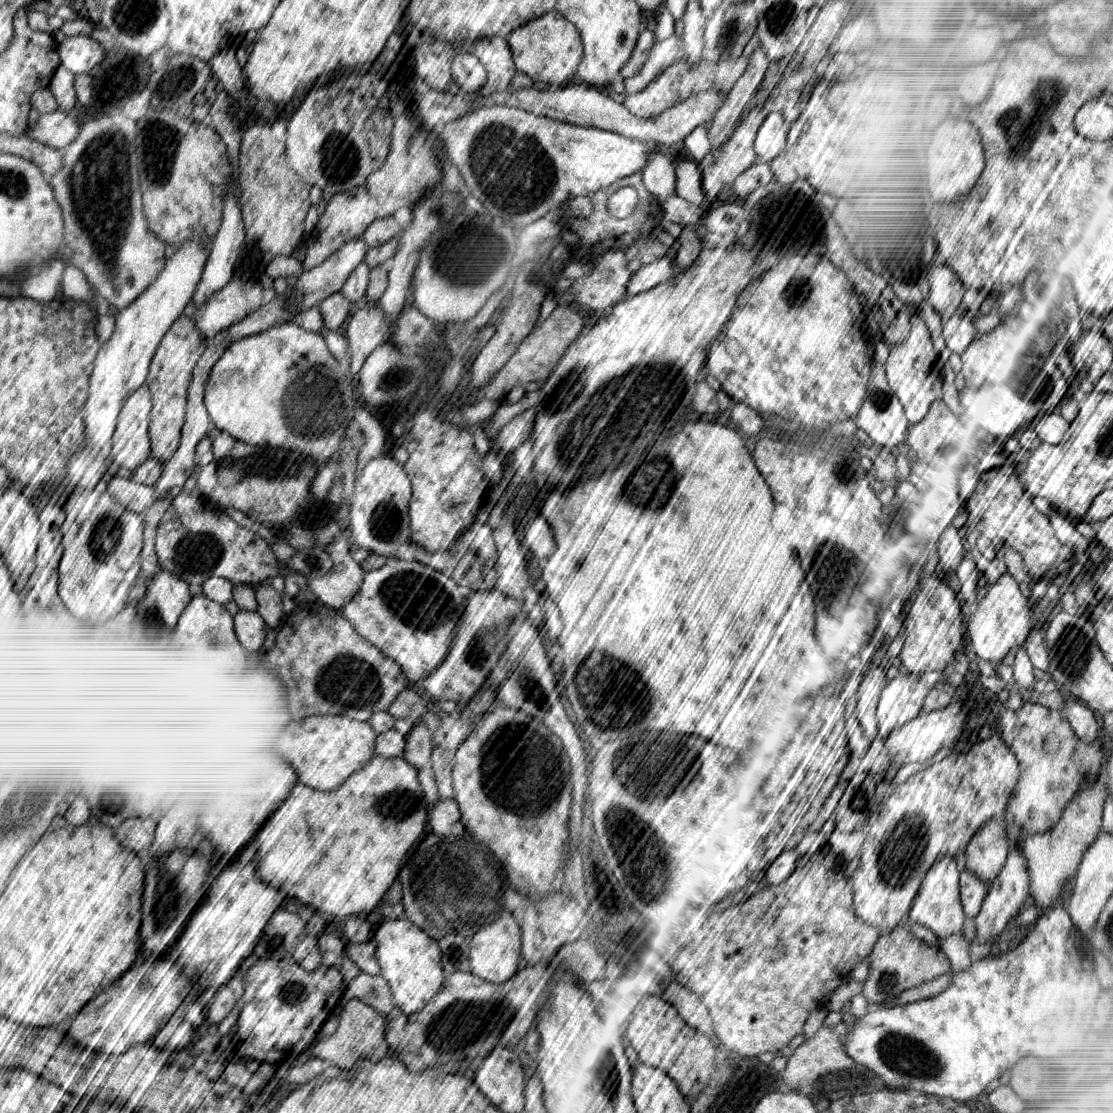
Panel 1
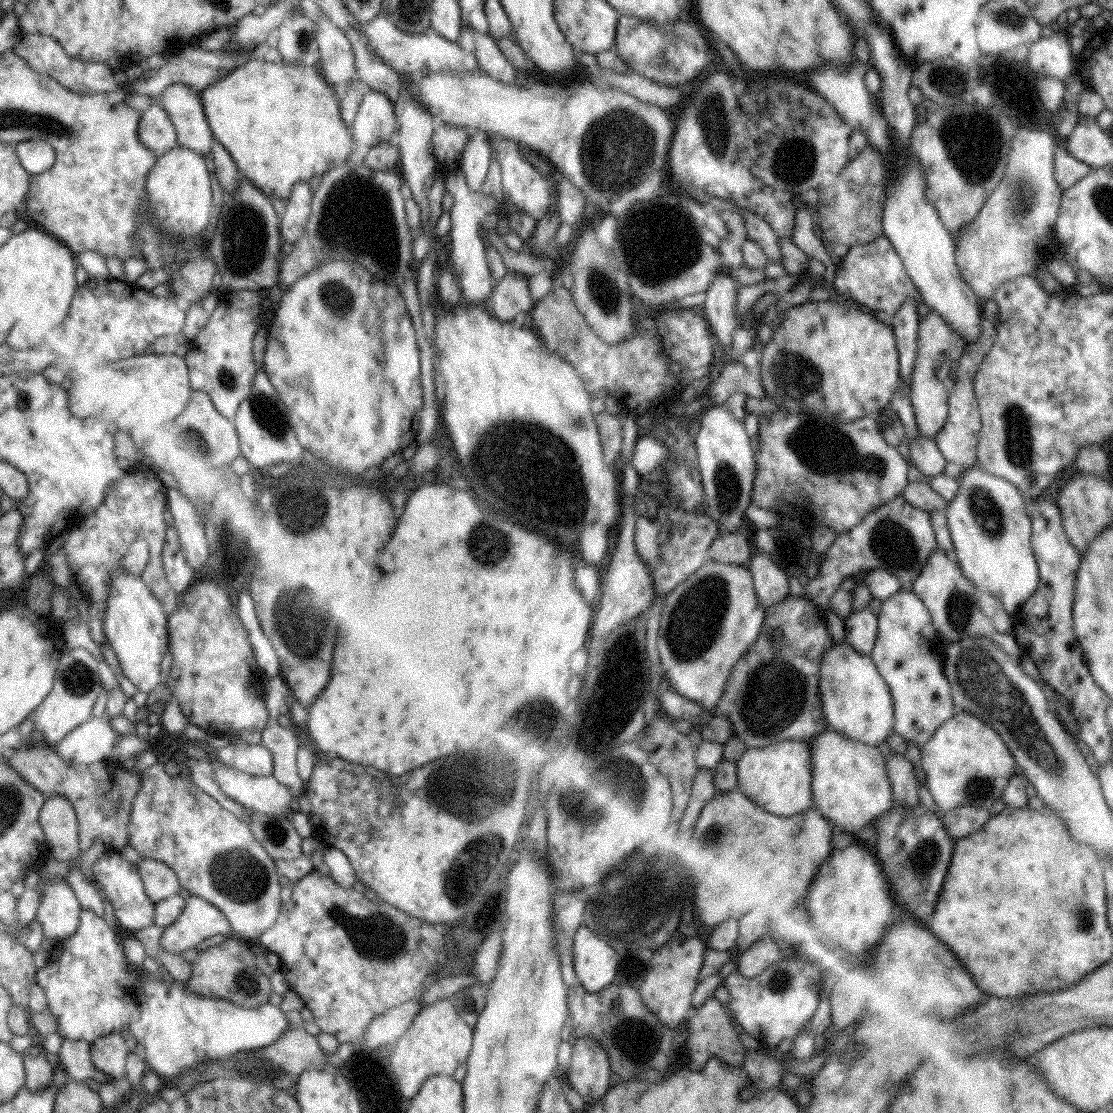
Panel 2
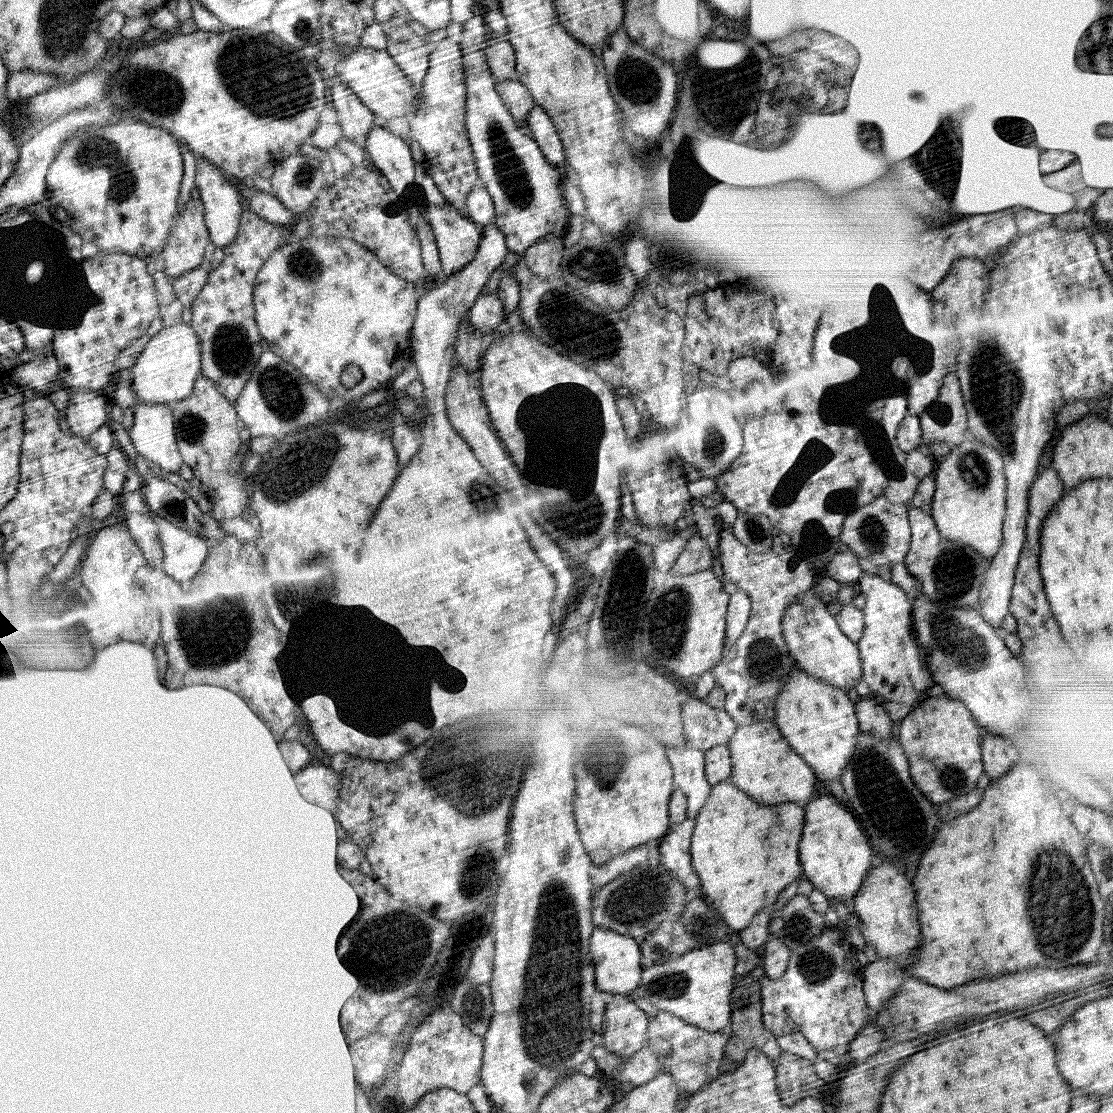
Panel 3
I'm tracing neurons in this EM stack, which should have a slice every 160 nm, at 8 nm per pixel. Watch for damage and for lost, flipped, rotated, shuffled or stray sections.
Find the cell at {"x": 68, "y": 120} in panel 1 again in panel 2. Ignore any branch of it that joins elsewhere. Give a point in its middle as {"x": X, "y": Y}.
{"x": 1087, "y": 143}

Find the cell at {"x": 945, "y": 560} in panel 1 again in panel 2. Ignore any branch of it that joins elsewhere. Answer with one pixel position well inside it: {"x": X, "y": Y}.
{"x": 193, "y": 543}

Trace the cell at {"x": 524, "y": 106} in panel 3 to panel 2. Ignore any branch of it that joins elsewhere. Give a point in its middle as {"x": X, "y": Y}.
{"x": 488, "y": 56}

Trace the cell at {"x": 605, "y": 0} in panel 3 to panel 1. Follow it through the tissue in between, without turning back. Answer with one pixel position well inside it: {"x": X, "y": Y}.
{"x": 548, "y": 52}

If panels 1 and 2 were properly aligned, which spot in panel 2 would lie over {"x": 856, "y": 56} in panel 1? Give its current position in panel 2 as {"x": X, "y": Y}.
{"x": 278, "y": 49}

